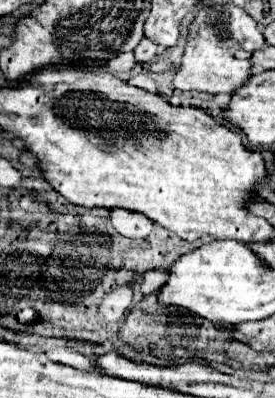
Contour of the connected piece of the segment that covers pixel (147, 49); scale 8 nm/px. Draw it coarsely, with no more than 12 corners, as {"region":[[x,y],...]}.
{"region":[[143,37],[135,47],[137,61],[151,61],[159,45]]}

